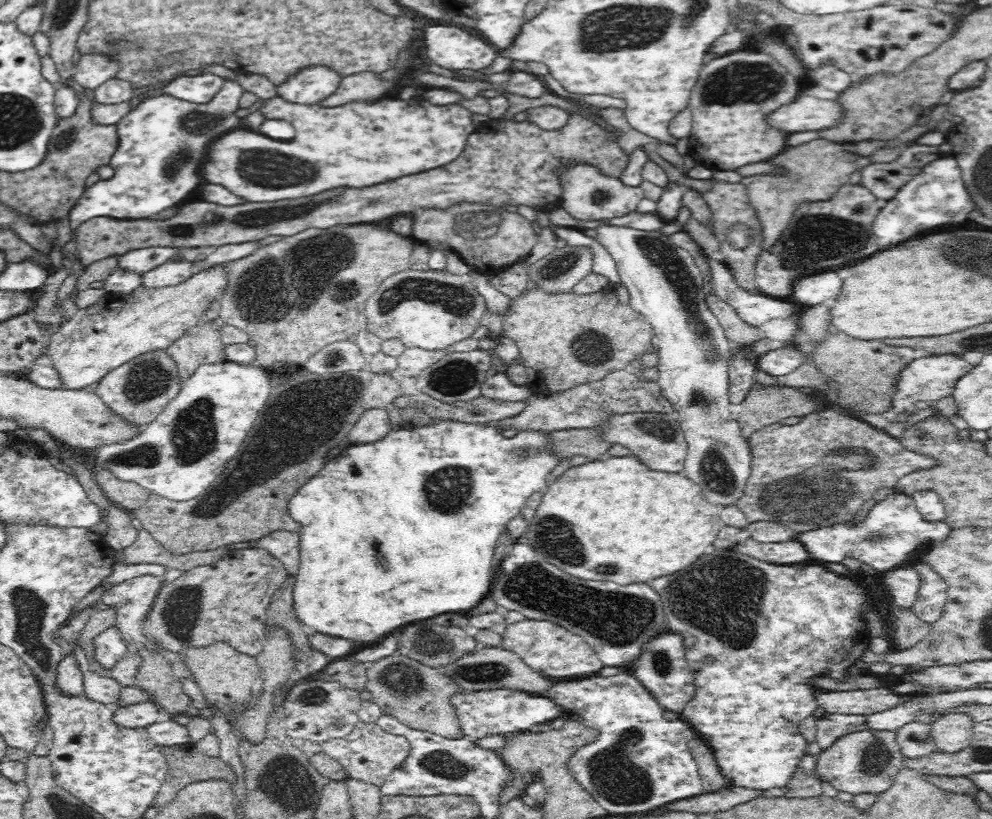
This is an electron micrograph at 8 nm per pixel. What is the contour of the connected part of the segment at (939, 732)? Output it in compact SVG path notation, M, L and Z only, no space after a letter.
M942 716L929 735L938 753L956 754L970 746L973 726L966 716Z

